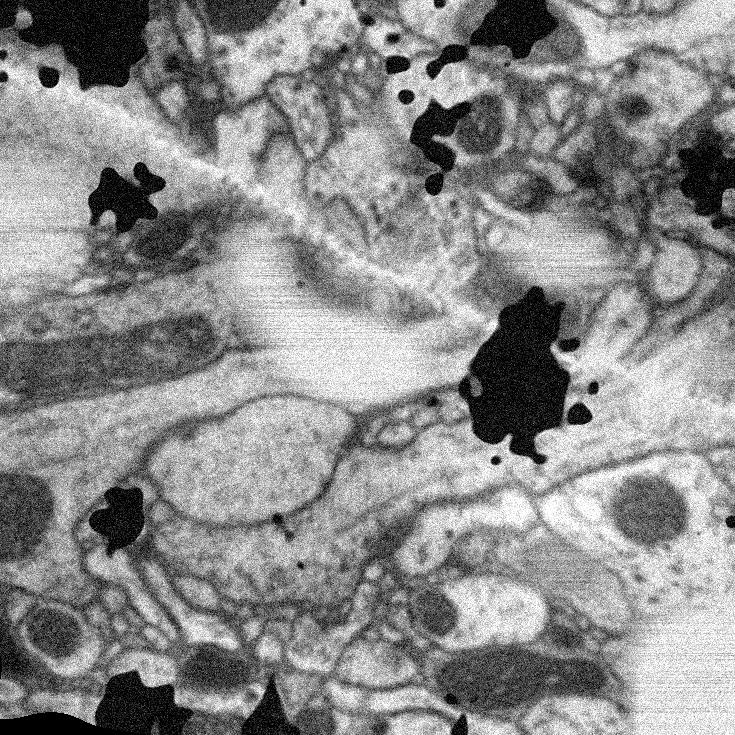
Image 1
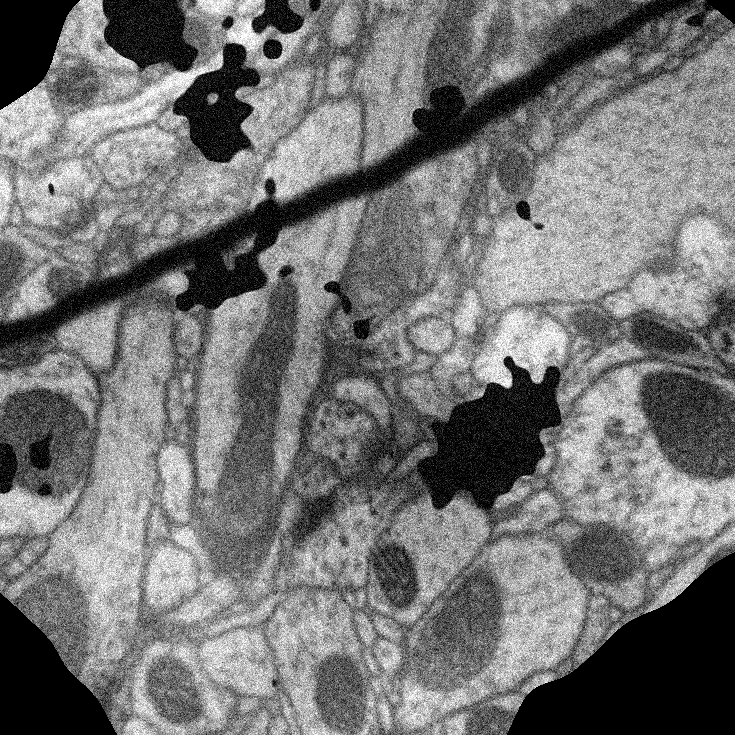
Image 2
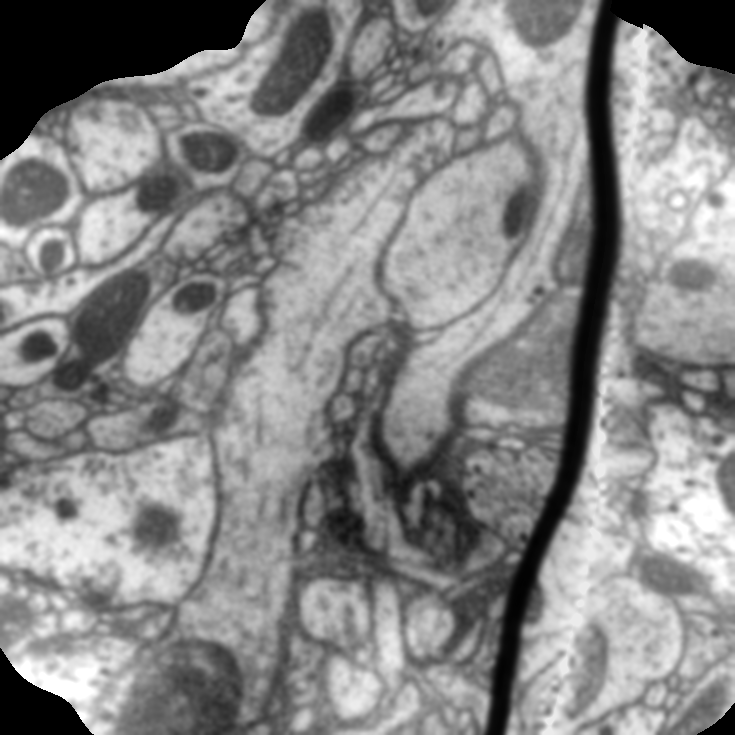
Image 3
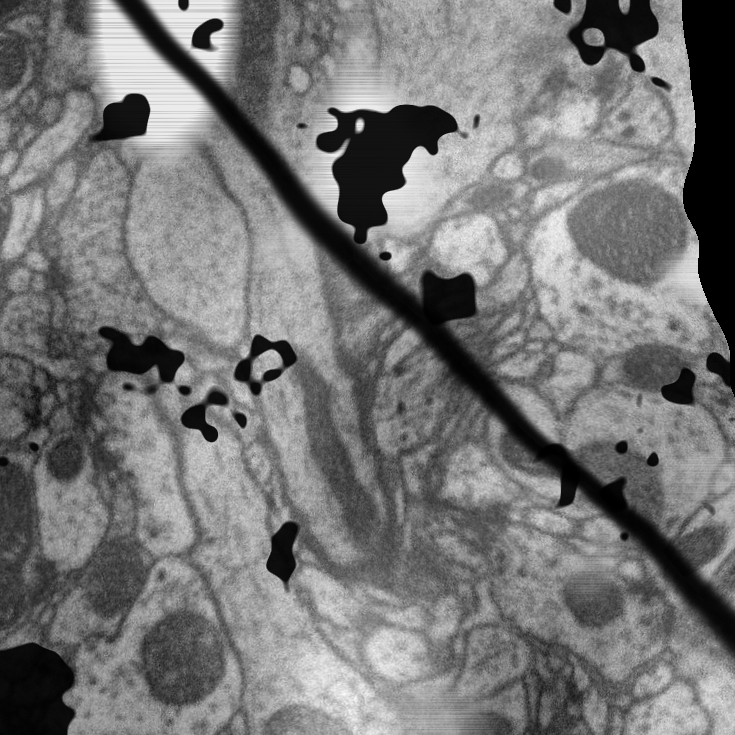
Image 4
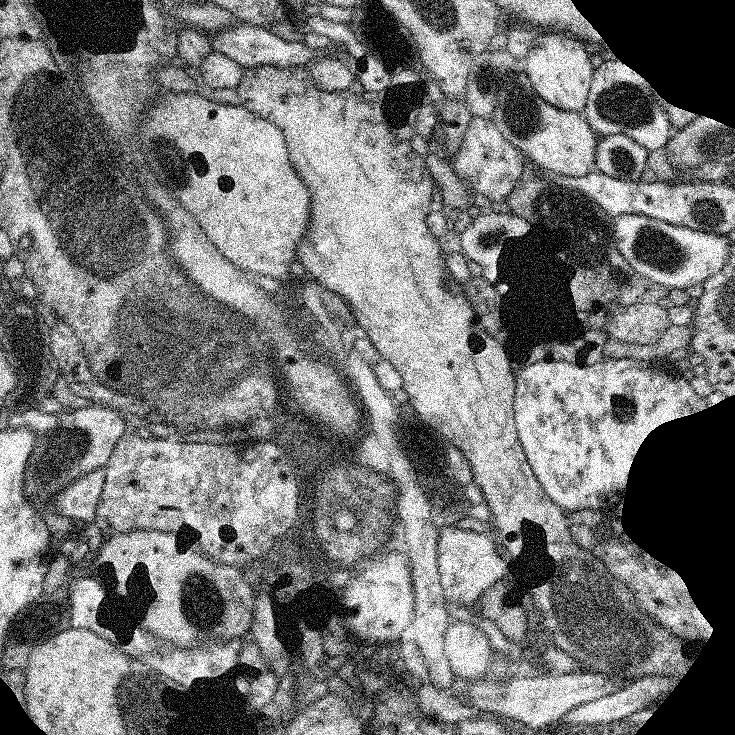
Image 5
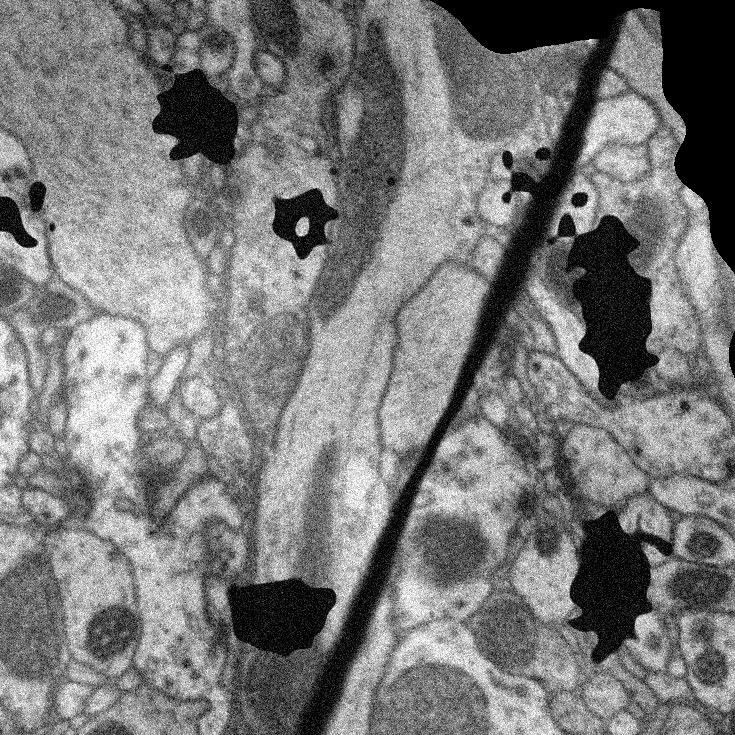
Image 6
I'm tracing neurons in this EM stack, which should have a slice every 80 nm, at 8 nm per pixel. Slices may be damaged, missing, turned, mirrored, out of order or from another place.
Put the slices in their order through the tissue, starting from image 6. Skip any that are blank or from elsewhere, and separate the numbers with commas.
6, 2, 4, 1, 3, 5

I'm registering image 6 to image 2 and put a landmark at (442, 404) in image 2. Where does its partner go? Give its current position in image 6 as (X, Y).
(144, 455)

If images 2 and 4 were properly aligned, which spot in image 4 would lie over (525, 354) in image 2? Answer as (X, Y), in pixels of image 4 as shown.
(472, 252)

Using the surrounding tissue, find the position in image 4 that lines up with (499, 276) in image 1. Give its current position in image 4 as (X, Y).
(381, 486)

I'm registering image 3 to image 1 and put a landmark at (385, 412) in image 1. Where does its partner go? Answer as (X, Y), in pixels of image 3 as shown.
(389, 356)

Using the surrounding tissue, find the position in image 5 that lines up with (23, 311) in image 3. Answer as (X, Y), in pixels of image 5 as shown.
(658, 211)

